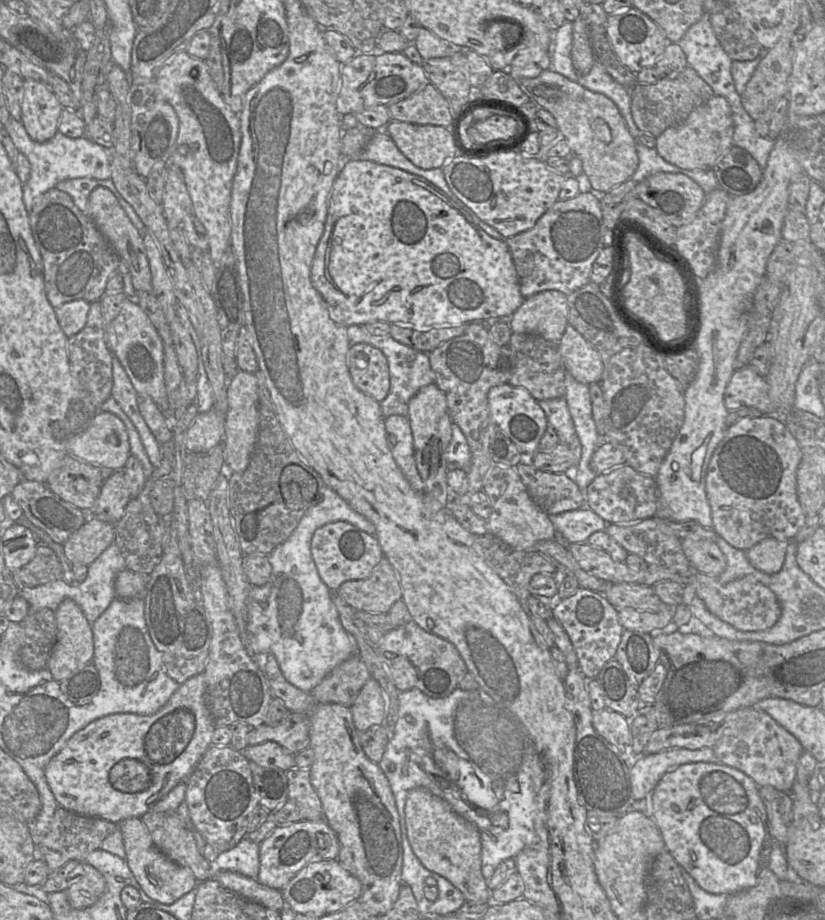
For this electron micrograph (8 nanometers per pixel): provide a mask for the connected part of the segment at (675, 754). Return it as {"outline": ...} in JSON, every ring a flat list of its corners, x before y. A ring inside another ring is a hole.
{"outline":[[673,748,657,754,643,754,630,769,633,799,649,798,667,772,680,765,697,762,722,764,712,748,697,750]]}

